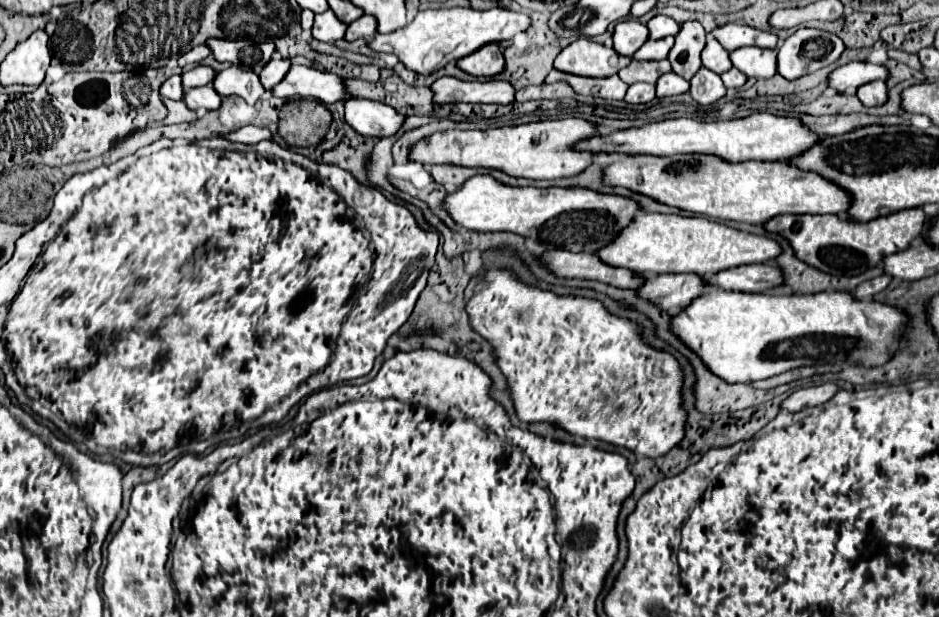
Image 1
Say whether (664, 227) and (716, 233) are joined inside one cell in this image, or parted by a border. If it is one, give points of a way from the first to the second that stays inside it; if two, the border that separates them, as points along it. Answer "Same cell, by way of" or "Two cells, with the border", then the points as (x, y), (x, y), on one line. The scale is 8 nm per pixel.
Same cell, by way of (684, 242)

